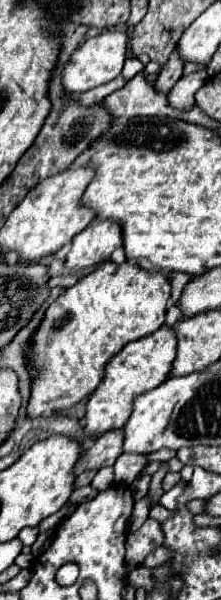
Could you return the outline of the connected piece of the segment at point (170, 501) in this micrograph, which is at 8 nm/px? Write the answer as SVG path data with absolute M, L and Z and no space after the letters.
M182 481L182 483L178 483L174 489L170 489L168 493L164 493L164 495L160 497L160 501L158 501L158 503L160 503L162 507L166 507L168 511L174 511L174 509L178 507L178 497L182 495L182 487L186 487L186 483L184 483L184 481Z

